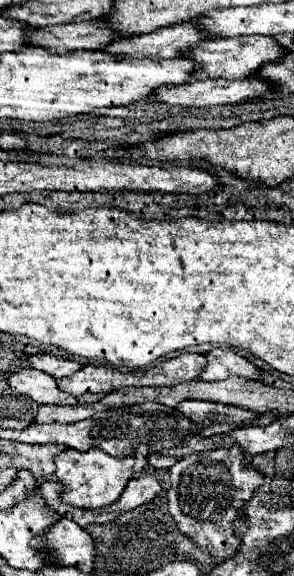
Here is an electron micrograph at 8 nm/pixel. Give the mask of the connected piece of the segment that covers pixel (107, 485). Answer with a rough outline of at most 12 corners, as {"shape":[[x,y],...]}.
{"shape":[[147,447],[123,459],[101,449],[55,457],[61,501],[103,509],[143,473]]}

